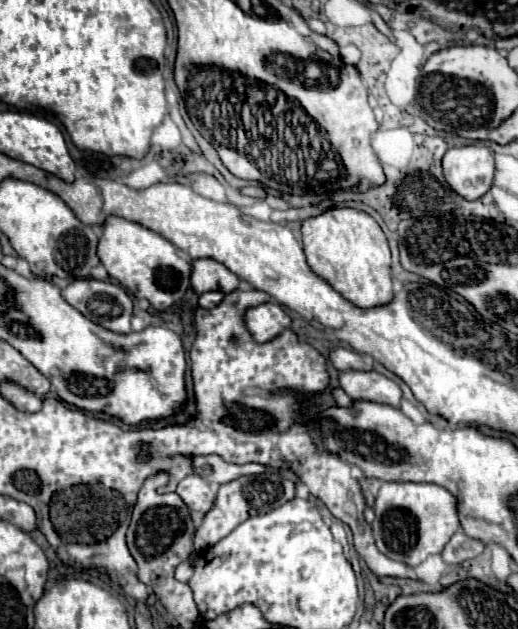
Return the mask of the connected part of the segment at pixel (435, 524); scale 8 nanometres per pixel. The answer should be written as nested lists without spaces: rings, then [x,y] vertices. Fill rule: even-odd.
[[[383,482],[375,498],[373,534],[379,552],[407,566],[421,564],[431,554],[441,554],[449,538],[461,528],[457,498],[437,484]]]

